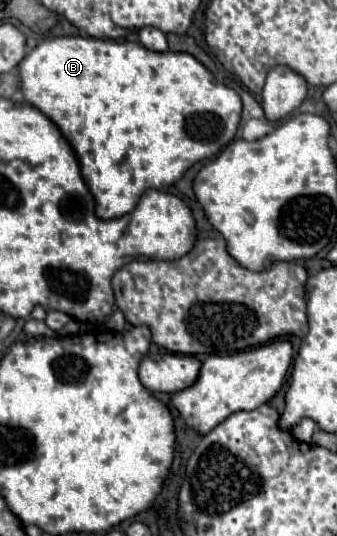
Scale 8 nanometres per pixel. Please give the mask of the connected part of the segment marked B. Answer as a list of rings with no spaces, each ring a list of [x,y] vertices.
[[[61,36],[61,38],[43,40],[21,60],[19,76],[21,76],[21,88],[23,88],[25,102],[35,106],[39,112],[43,112],[61,130],[65,140],[71,144],[71,148],[73,148],[73,152],[79,160],[79,166],[81,166],[83,182],[87,184],[89,192],[95,198],[95,214],[103,220],[119,218],[119,216],[127,214],[129,210],[133,210],[133,206],[137,206],[137,202],[139,202],[139,198],[145,190],[171,186],[195,162],[213,158],[221,148],[225,148],[235,138],[235,132],[237,132],[237,126],[239,126],[239,120],[241,120],[241,98],[239,98],[239,94],[235,90],[219,84],[213,78],[213,74],[199,60],[195,60],[191,54],[185,54],[185,52],[153,52],[153,50],[147,50],[141,44],[135,44],[135,42],[113,42],[113,40],[81,38],[81,36]]]

